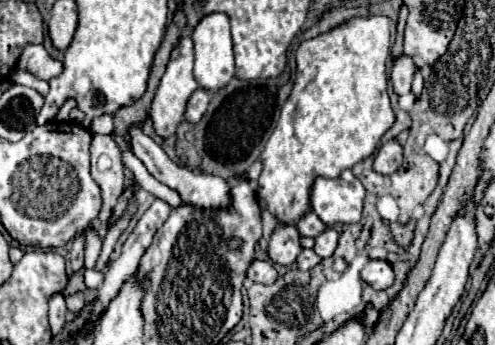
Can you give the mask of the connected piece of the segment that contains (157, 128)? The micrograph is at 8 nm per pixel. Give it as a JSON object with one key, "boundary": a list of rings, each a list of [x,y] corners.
{"boundary":[[[190,36],[188,38],[182,38],[180,44],[172,50],[172,56],[170,56],[170,62],[168,62],[168,68],[160,80],[160,86],[156,90],[156,96],[152,100],[152,110],[150,110],[150,120],[152,120],[152,126],[154,126],[154,132],[160,136],[160,138],[170,138],[176,134],[176,128],[180,126],[180,122],[184,120],[184,112],[186,112],[186,104],[188,104],[188,98],[192,96],[192,92],[196,90],[196,80],[194,80],[194,74],[192,74],[192,62],[194,62],[194,50],[192,50],[192,40]]]}

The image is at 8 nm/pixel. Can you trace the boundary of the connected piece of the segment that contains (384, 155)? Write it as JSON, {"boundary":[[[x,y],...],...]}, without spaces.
{"boundary":[[[390,140],[380,146],[374,154],[374,170],[378,174],[392,174],[402,164],[402,146],[396,140]]]}

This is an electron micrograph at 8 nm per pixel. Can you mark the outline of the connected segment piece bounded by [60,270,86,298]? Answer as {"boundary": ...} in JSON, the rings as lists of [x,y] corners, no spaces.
{"boundary":[[[82,270],[76,274],[76,276],[72,276],[70,280],[68,280],[68,286],[60,292],[64,298],[68,298],[68,296],[72,296],[72,294],[76,294],[78,290],[86,290],[86,286],[84,286],[84,280],[82,280]]]}

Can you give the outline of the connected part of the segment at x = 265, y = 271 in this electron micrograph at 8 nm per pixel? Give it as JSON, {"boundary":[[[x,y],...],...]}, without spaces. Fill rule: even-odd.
{"boundary":[[[252,260],[248,266],[246,276],[252,282],[260,282],[260,284],[272,284],[278,278],[278,272],[274,270],[272,262],[264,262],[264,260]]]}

